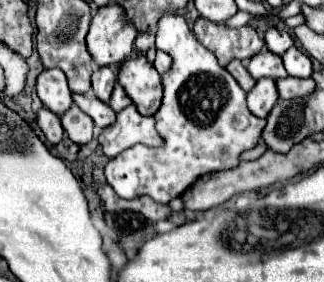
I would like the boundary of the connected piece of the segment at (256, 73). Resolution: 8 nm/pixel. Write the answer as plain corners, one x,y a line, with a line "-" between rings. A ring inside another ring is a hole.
262,49
258,55
254,55
248,65
246,65
248,73
254,79
262,79
262,77
270,77
270,79
278,79
278,77
288,77
284,65
282,65
282,57
276,53
270,53
268,49

